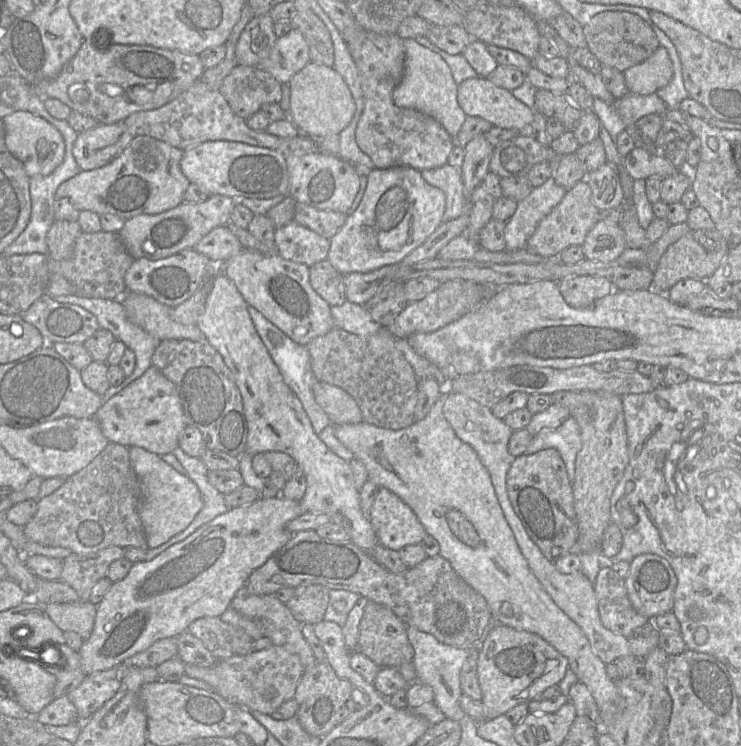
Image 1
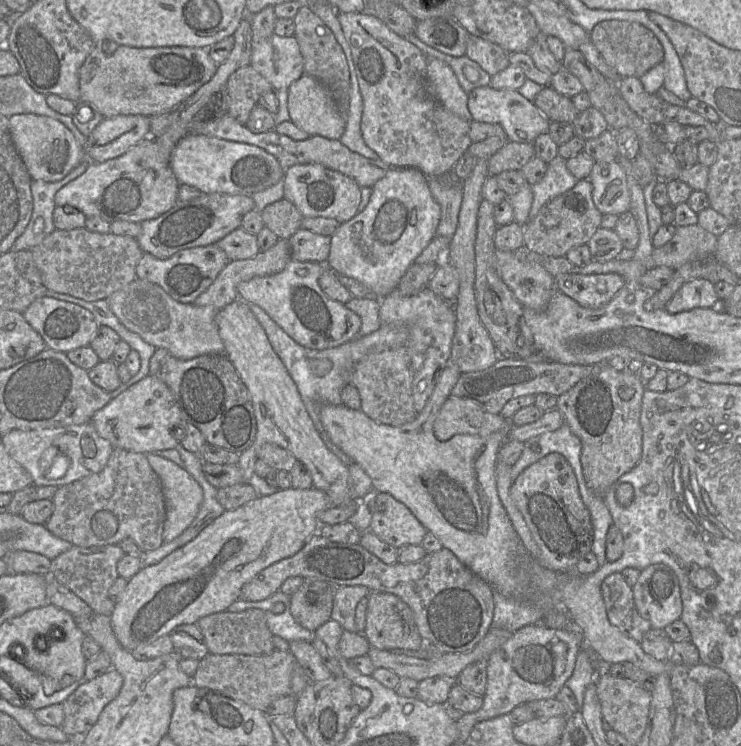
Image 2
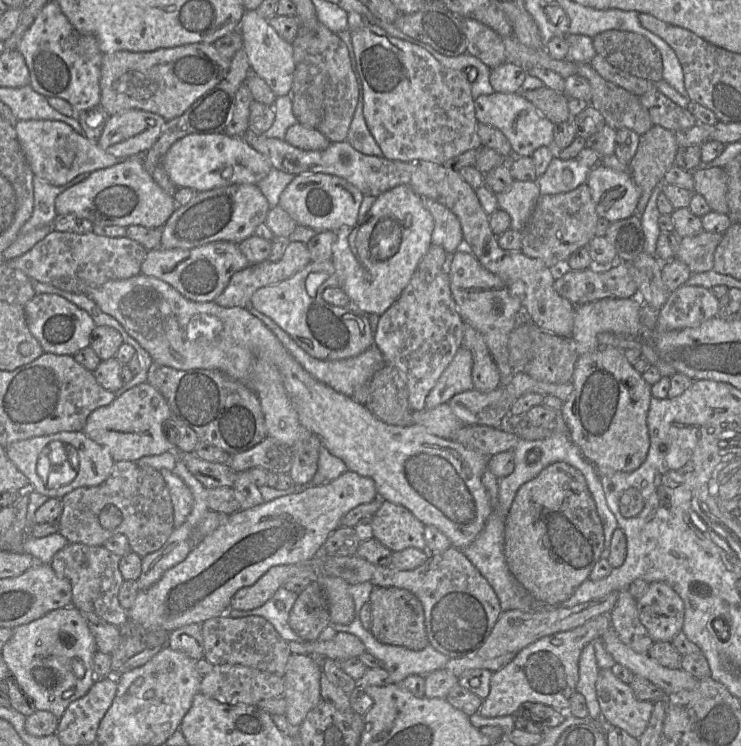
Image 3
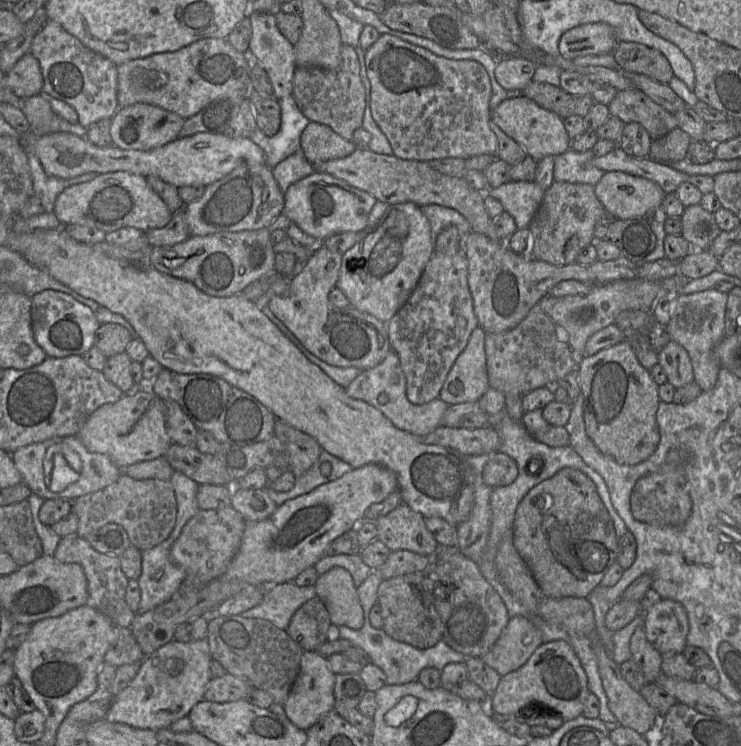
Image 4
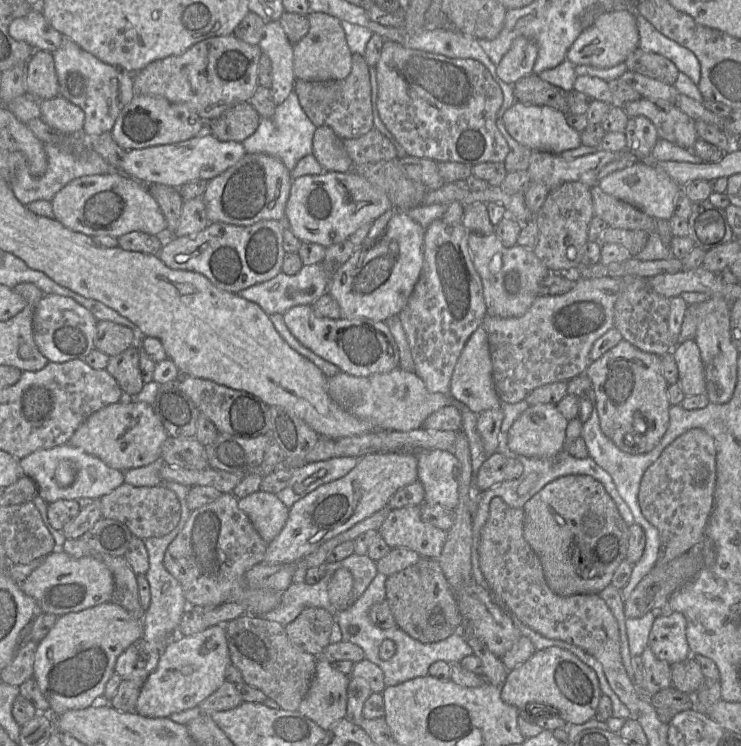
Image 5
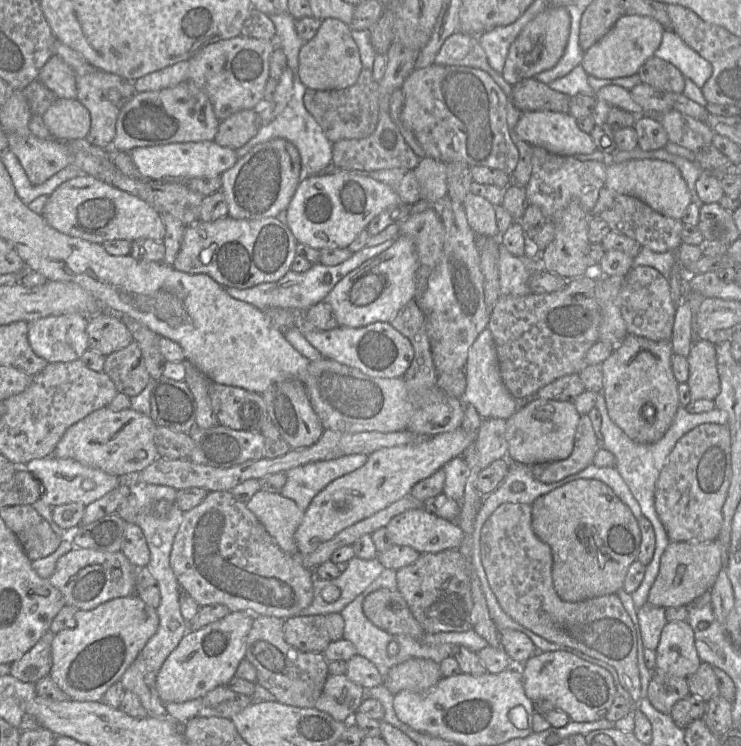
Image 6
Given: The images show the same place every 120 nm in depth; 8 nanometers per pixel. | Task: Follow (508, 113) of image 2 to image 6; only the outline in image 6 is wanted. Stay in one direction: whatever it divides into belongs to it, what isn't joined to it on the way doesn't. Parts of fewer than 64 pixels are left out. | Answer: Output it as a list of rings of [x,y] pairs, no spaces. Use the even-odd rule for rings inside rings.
[[[532,111],[521,114],[516,134],[532,146],[539,146],[555,155],[589,154],[596,150],[590,134],[579,129],[569,113]]]

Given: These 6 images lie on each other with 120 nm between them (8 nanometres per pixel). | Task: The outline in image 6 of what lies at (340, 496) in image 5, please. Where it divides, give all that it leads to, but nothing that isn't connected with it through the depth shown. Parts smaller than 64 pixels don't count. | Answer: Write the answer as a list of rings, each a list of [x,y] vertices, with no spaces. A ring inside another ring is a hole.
[[[457,428],[414,444],[381,448],[373,452],[362,467],[335,479],[313,498],[295,532],[298,553],[312,553],[339,532],[407,496],[416,483],[442,469],[453,458],[461,457],[475,441],[476,434]]]

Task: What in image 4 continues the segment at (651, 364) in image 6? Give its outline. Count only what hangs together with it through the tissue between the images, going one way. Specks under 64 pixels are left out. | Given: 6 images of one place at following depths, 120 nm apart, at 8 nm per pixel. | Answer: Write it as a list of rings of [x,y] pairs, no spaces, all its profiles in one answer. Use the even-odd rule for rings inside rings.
[[[624,340],[593,356],[584,357],[578,367],[578,382],[583,396],[585,431],[599,451],[625,465],[635,465],[646,460],[660,441],[656,414],[661,400],[658,395],[659,385],[651,377],[650,370],[639,363],[631,345]]]

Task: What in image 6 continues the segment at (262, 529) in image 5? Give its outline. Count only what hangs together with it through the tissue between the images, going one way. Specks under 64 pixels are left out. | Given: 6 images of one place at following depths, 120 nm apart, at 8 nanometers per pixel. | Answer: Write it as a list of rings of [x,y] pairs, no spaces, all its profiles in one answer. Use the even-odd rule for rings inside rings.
[[[259,490],[246,506],[283,551],[291,555],[298,553],[295,532],[303,520],[305,511],[300,509],[295,501],[282,494]]]

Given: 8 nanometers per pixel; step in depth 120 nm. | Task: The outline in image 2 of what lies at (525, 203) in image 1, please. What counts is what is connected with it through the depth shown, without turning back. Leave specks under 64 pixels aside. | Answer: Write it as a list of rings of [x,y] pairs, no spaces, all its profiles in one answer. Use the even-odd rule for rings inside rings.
[[[557,157],[552,160],[544,177],[531,185],[533,201],[529,218],[533,219],[547,202],[573,188],[577,182],[578,180],[567,169],[565,159]]]

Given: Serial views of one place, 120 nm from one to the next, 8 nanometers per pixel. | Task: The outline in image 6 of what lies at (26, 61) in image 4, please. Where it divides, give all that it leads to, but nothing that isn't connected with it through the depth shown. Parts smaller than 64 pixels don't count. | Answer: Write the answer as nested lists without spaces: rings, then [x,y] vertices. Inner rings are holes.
[[[56,54],[44,64],[37,79],[58,98],[77,98],[76,73]]]

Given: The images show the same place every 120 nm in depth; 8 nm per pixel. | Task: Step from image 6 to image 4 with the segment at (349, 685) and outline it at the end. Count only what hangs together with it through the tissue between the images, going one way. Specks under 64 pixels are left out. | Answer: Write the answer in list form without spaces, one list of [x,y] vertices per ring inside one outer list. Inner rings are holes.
[[[304,651],[301,657],[299,674],[283,705],[287,718],[299,729],[308,730],[321,717],[334,710],[336,674],[331,670],[328,659],[317,651]]]

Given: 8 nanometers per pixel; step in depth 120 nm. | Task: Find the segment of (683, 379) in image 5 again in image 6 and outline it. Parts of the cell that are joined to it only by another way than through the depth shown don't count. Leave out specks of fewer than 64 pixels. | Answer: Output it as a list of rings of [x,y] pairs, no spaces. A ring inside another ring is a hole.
[[[696,339],[687,356],[689,378],[687,385],[691,401],[714,400],[720,392],[720,378],[717,369],[716,345]]]

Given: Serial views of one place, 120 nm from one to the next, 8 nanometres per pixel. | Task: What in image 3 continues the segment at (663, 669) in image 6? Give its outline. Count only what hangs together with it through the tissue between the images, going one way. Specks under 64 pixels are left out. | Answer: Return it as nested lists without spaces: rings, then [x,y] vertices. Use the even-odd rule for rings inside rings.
[[[649,583],[646,592],[636,600],[640,621],[654,642],[671,643],[683,632],[684,603],[667,583]]]

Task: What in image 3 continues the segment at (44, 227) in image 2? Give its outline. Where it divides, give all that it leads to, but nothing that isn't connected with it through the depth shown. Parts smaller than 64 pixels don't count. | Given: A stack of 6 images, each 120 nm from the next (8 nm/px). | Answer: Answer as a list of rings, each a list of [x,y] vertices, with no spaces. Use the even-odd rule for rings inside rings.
[[[33,176],[34,208],[31,217],[22,226],[20,233],[26,234],[45,225],[52,225],[57,216],[55,200],[68,189],[68,183],[54,186],[46,180]]]

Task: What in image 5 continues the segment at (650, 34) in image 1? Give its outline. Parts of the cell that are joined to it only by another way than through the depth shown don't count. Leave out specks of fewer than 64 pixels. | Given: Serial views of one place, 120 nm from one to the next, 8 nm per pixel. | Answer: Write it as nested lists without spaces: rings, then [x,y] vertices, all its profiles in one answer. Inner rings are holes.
[[[639,47],[628,55],[624,63],[627,70],[668,85],[674,85],[679,75],[679,70],[671,60],[654,52],[646,52]]]

